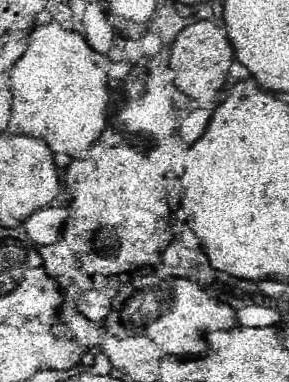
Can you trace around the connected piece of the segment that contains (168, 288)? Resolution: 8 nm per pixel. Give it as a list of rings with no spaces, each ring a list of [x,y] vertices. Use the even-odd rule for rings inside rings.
[[[139,276],[125,284],[115,298],[111,298],[111,312],[103,318],[103,328],[115,338],[145,336],[163,354],[183,356],[201,354],[207,348],[205,334],[213,330],[225,330],[235,324],[235,312],[199,292],[185,278],[159,278],[159,276]]]

